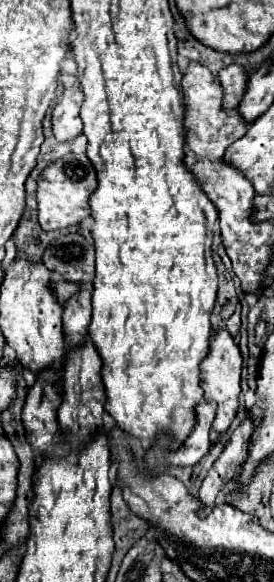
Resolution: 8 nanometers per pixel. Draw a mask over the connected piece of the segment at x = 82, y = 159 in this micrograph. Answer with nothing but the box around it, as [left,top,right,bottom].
[38,153,98,231]

